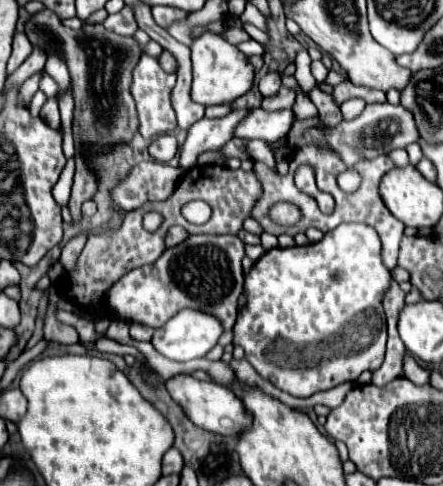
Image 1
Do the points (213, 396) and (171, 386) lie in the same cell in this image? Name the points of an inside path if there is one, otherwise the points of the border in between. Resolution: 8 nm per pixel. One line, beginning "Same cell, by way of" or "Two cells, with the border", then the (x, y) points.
Same cell, by way of (192, 392)

